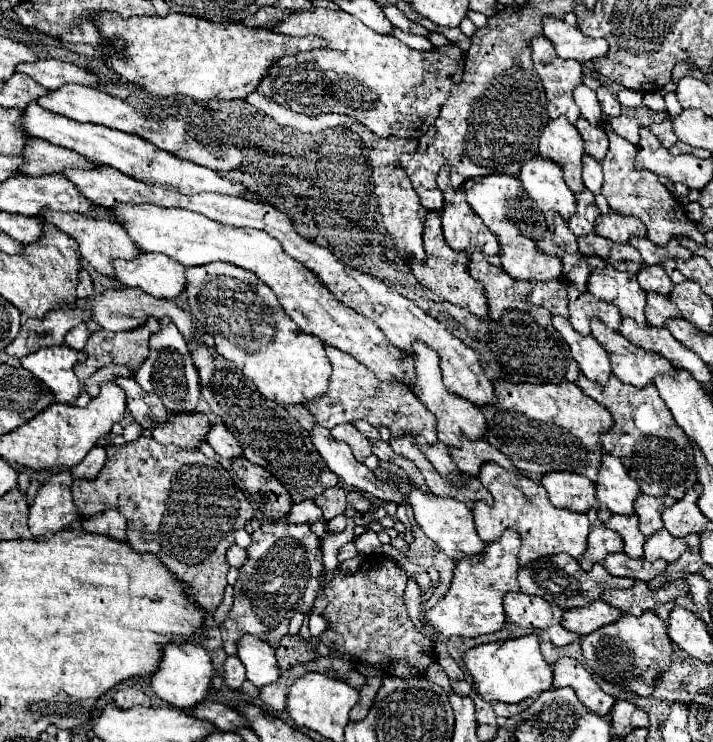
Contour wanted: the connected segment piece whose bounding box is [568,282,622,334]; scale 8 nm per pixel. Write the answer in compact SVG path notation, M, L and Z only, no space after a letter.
M568 282L568 310L570 310L570 324L580 334L590 334L590 320L596 316L612 330L618 330L620 326L620 312L616 312L614 304L608 304L604 300L596 300L588 290L580 292L572 282Z

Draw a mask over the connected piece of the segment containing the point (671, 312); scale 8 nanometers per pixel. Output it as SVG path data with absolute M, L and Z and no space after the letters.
M648 292L646 296L646 320L652 326L664 326L672 316L680 316L678 308L670 302L668 296L658 296L658 292Z

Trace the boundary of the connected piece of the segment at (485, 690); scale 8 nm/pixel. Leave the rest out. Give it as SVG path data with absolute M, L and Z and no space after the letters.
M536 634L476 646L464 654L464 662L480 696L490 702L522 702L552 688L552 666L544 660Z

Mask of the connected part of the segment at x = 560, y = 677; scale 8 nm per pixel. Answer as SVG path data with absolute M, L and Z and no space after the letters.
M562 656L554 664L554 688L564 686L572 686L584 706L588 706L588 710L596 714L608 714L616 702L614 696L606 694L598 686L596 678L576 658Z

